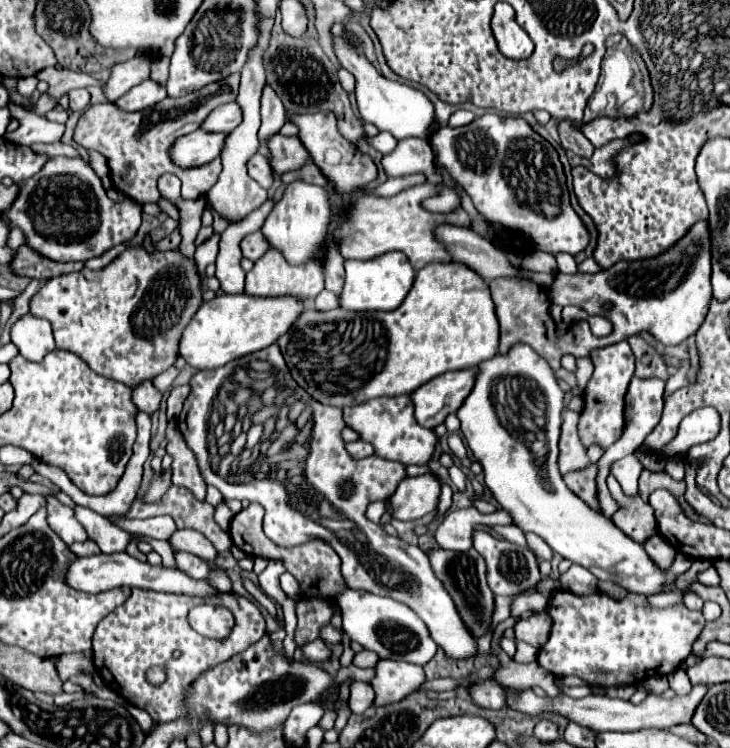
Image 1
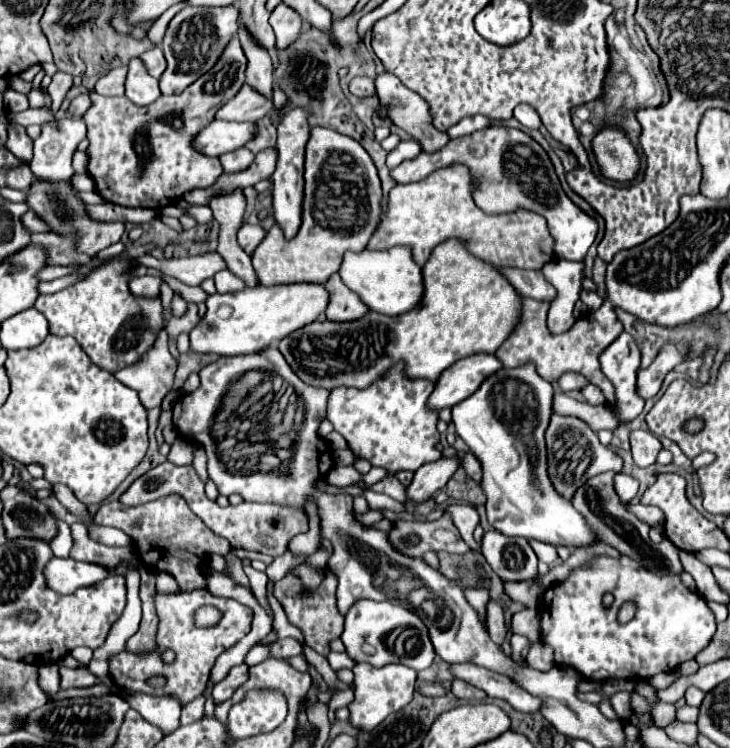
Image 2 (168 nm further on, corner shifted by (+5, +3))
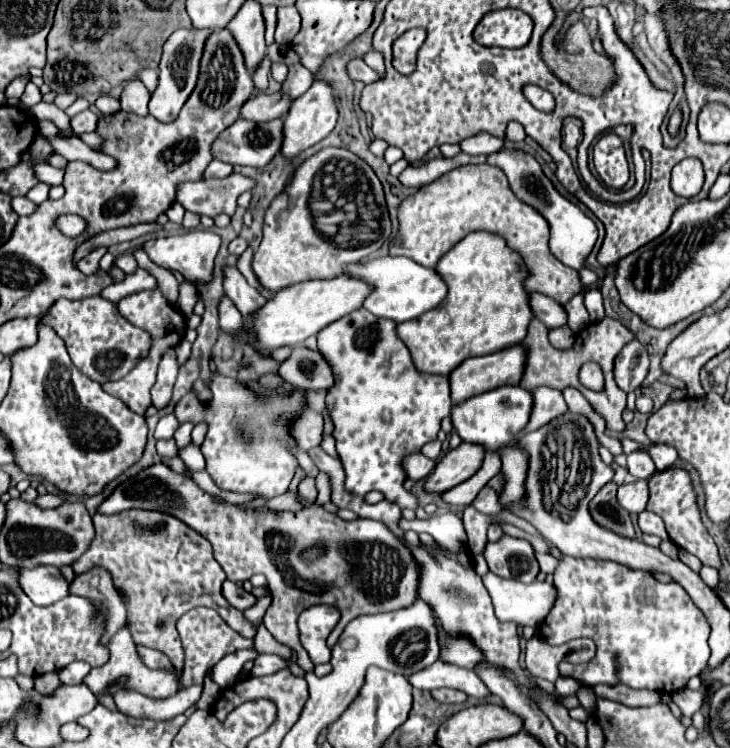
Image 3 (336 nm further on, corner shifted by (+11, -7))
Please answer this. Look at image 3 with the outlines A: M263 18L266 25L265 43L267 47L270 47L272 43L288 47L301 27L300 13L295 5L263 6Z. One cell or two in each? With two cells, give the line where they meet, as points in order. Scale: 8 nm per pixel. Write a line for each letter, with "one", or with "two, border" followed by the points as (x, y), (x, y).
A: two, border (277, 7), (274, 31), (275, 42)

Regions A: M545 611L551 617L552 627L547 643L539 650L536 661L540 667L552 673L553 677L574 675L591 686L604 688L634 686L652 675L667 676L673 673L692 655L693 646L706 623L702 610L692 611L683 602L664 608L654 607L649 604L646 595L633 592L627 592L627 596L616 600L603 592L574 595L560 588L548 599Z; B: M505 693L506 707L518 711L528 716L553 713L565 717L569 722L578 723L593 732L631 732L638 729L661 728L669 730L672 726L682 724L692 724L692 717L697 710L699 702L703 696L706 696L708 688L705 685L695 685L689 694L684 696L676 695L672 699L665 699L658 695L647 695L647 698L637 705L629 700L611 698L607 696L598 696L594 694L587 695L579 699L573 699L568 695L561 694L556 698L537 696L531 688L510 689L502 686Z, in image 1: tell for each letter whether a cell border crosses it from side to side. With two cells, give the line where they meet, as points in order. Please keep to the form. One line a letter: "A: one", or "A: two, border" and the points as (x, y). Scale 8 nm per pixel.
A: one
B: one

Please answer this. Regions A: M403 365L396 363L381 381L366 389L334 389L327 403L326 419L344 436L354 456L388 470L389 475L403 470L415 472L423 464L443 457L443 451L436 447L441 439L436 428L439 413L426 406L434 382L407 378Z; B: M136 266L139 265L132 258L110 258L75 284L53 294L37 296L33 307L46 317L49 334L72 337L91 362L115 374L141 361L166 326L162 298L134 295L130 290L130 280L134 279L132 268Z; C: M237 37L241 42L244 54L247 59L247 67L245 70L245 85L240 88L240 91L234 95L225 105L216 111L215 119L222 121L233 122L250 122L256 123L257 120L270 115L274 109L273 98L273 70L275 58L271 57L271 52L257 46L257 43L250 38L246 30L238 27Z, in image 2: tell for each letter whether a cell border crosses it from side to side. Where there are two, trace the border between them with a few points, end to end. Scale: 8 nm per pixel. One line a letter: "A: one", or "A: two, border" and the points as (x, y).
A: one
B: one
C: two, border (245, 85), (249, 85), (261, 95), (270, 99)

